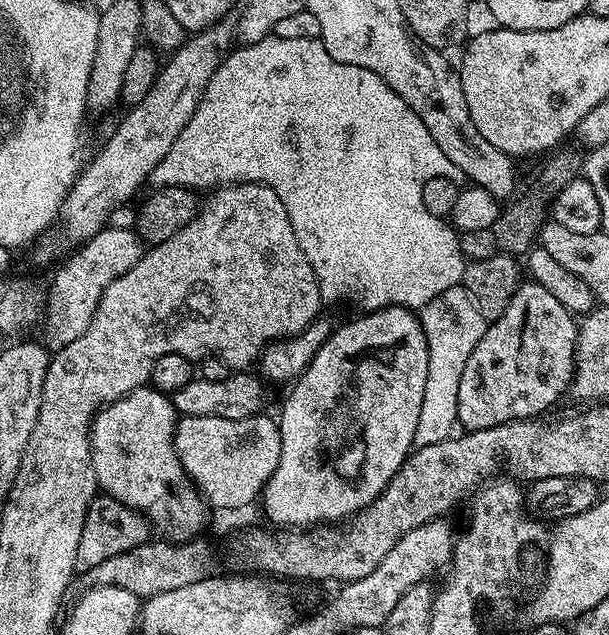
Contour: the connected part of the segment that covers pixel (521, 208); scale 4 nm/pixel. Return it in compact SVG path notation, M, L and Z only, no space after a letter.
M560 147L546 157L547 165L539 172L539 185L528 196L521 197L522 195L520 195L518 199L511 202L516 202L516 204L511 204L508 208L506 205L497 218L497 222L493 222L493 226L489 226L485 230L465 232L459 236L459 245L468 261L484 260L502 255L519 258L536 247L539 231L543 229L549 216L551 201L555 199L557 193L565 190L565 186L569 186L569 182L576 180L583 171L584 153L582 151L579 153L578 147L575 147L576 149L567 147Z

